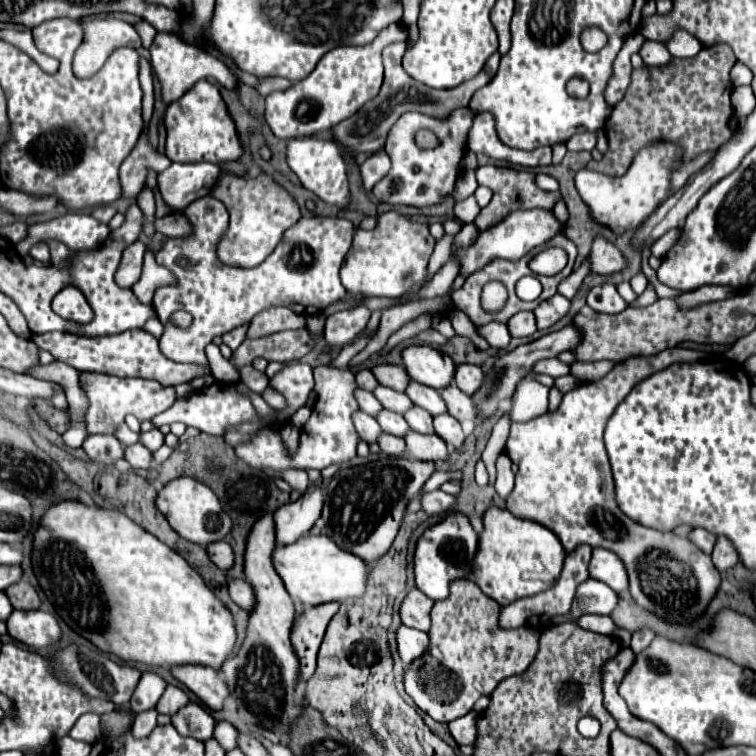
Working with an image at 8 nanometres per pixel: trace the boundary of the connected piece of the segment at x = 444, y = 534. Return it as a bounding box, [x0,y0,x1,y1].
[414,512,478,600]

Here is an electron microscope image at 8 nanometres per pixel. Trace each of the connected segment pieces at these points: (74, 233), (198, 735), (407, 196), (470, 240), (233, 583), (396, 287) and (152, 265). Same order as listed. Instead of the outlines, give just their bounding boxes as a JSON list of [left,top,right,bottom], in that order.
[[16,212,110,258],[172,702,216,742],[372,108,474,208],[452,224,478,252],[228,578,254,612],[340,212,436,298],[132,250,176,304]]

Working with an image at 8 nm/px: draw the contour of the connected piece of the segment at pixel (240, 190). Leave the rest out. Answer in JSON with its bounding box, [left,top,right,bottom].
[210,172,302,268]

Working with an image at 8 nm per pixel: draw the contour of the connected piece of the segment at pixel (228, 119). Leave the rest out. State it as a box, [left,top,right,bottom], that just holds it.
[164,80,242,162]

